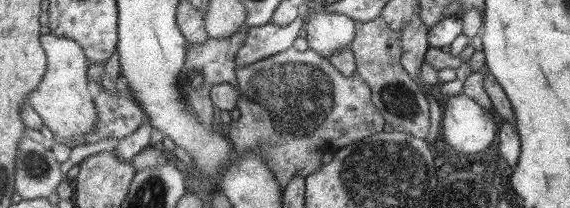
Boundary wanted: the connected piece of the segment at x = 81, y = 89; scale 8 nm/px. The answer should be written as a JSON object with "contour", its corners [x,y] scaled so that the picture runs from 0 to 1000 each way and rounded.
{"contour":[[[88,154],[74,173],[75,240],[82,255],[82,346],[68,389],[68,418],[58,438],[51,481],[68,543],[74,596],[91,635],[96,668],[135,668],[156,654],[167,591],[174,587],[165,490],[153,452],[153,365],[149,365],[149,250],[128,188],[100,178]]]}

